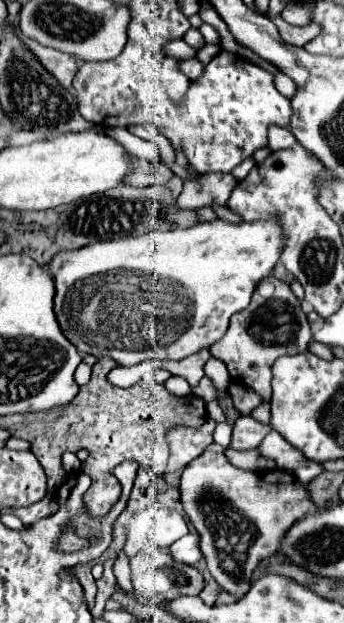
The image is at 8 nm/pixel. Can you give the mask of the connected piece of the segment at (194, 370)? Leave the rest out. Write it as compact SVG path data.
M203 349L203 351L197 351L195 355L189 355L181 361L173 360L151 360L151 365L154 369L162 368L167 369L171 375L179 375L183 377L191 387L197 387L201 377L203 377L203 365L205 361L211 357L209 349Z

